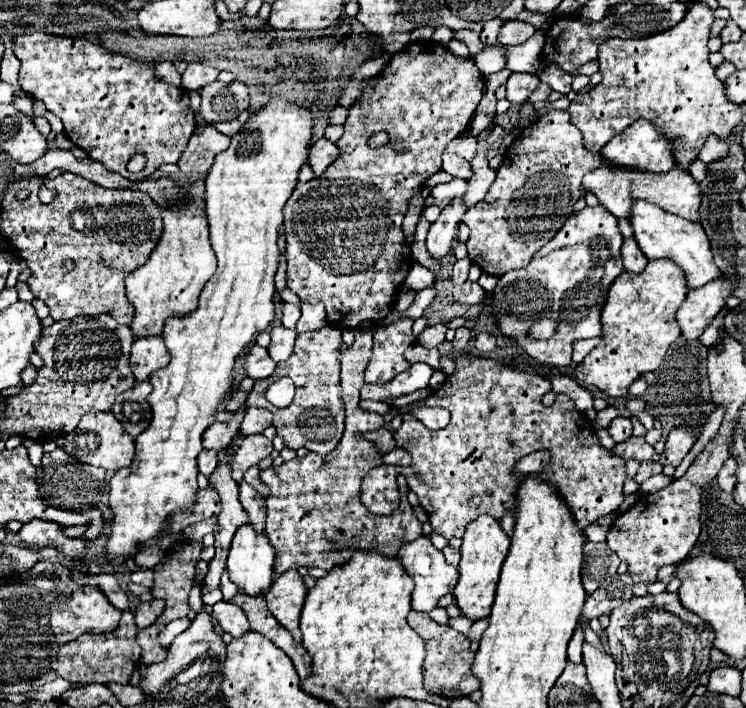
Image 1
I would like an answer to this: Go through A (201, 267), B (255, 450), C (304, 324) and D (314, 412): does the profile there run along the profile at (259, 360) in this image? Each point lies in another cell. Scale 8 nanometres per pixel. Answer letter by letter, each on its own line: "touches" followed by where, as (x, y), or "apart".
A: apart
B: apart
C: apart
D: touches (268, 376)

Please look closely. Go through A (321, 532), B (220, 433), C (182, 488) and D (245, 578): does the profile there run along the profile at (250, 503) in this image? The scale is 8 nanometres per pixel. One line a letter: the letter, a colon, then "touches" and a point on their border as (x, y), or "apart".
A: touches (265, 513)
B: apart
C: apart
D: touches (255, 529)

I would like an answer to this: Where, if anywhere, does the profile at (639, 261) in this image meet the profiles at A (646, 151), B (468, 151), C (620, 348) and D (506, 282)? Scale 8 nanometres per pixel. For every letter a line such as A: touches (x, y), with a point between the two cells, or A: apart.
A: apart
B: apart
C: touches (637, 273)
D: touches (621, 255)

